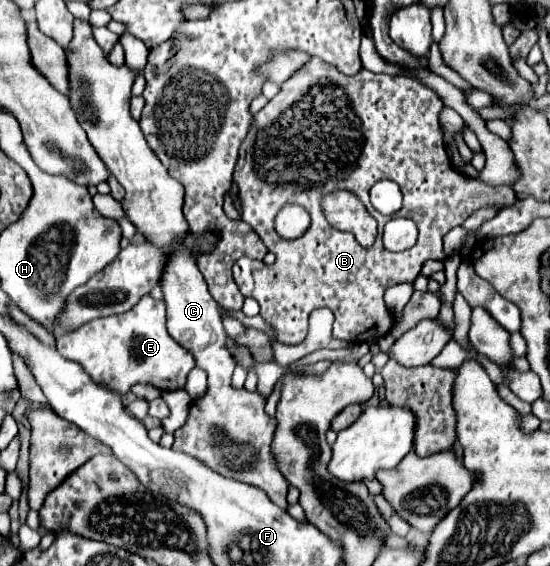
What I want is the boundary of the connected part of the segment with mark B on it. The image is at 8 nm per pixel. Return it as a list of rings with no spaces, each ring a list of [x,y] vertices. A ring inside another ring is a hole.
[[[311,58],[309,64],[287,82],[283,82],[283,90],[255,114],[253,126],[239,150],[233,182],[239,188],[237,196],[241,200],[241,214],[245,216],[243,220],[255,228],[263,244],[267,244],[269,252],[277,256],[277,262],[273,266],[265,266],[262,261],[242,257],[233,265],[233,276],[241,288],[241,294],[251,296],[259,302],[261,314],[277,330],[279,342],[301,344],[307,338],[309,314],[315,308],[329,308],[333,312],[332,335],[337,339],[367,342],[385,336],[393,326],[393,318],[383,302],[383,292],[389,286],[413,282],[421,272],[425,260],[445,260],[443,236],[451,228],[463,224],[475,210],[495,206],[495,202],[499,208],[515,204],[517,198],[513,198],[511,186],[485,186],[477,178],[465,176],[453,168],[443,148],[443,134],[439,130],[441,108],[441,98],[417,78],[373,74],[365,68],[355,76],[345,76],[323,60]],[[383,178],[399,184],[403,192],[403,208],[395,212],[395,216],[415,218],[415,224],[419,228],[417,244],[403,252],[385,250],[382,241],[383,226],[393,216],[379,214],[369,202],[369,188]],[[341,188],[355,190],[355,196],[377,220],[377,242],[371,248],[361,246],[351,232],[341,232],[327,224],[321,208],[321,196],[329,194],[329,190]],[[285,204],[301,204],[311,216],[311,226],[307,228],[305,236],[297,240],[281,240],[273,228],[273,220]]]

